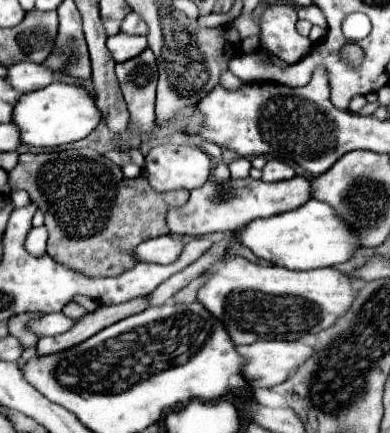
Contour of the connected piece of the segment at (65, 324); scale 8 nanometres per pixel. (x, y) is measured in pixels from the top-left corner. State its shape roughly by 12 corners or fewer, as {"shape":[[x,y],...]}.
{"shape":[[44,315],[30,327],[40,337],[60,335],[78,319]]}

